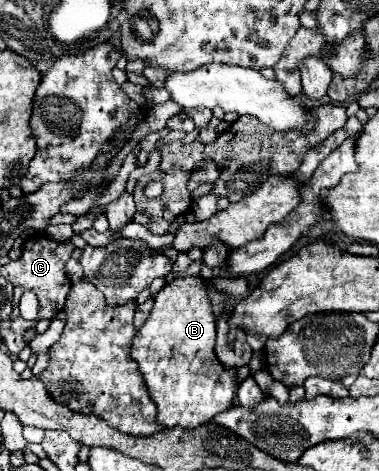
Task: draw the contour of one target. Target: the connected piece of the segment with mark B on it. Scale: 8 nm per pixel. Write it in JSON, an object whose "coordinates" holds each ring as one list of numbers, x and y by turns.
{"coordinates":[[200,276,176,278,154,296,152,312,136,330,130,344,130,358,138,364,138,370,144,376,148,394,156,404,156,422,160,426,198,428,230,408,236,370,228,372,226,368,220,368,214,342,216,316]]}

